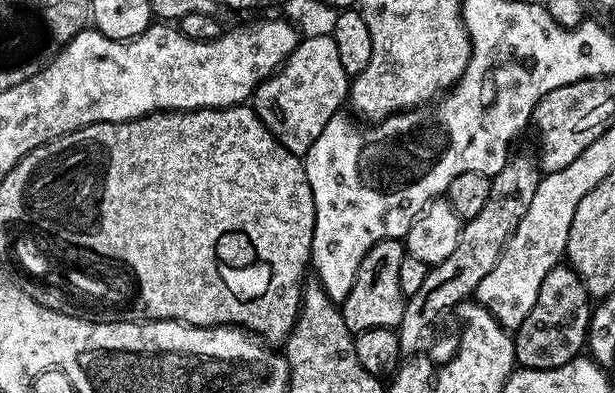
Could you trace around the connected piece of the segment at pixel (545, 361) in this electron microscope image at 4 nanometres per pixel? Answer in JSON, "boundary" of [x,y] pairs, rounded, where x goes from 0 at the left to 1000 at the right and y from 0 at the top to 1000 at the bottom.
{"boundary":[[[917,669],[902,674],[894,690],[894,700],[888,700],[888,710],[881,710],[881,730],[875,740],[875,761],[868,771],[868,781],[862,781],[862,802],[855,802],[846,835],[837,840],[841,921],[854,939],[899,939],[914,934],[945,906],[956,863],[956,830],[966,794],[964,779],[961,774],[956,779],[956,766],[959,768],[956,735],[935,687]]]}

